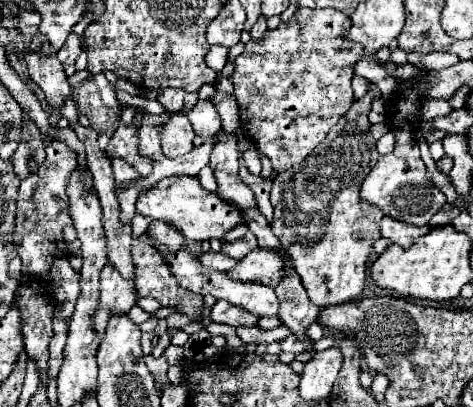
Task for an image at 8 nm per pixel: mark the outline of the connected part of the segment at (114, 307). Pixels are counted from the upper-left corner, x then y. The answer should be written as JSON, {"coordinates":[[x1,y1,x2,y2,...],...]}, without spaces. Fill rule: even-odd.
{"coordinates":[[107,263,101,271,101,305,95,315,97,335,105,335,105,325,111,315,123,315,135,305,135,285,125,281,113,263]]}

